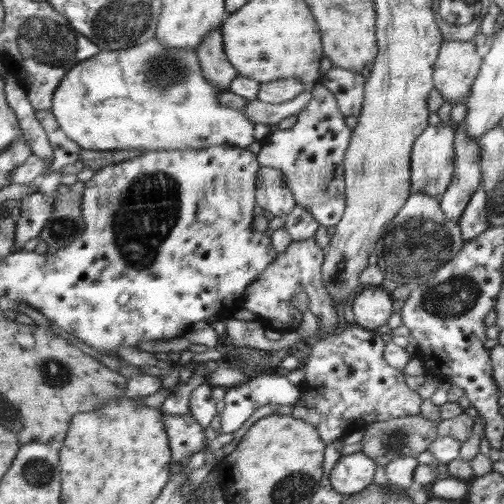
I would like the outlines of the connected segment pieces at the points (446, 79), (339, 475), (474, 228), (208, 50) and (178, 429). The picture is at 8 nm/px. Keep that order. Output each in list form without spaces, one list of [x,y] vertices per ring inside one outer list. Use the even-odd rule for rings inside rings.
[[[446,40],[434,70],[434,88],[445,101],[456,102],[471,92],[482,64],[484,59],[476,52],[474,40]]]
[[[362,452],[341,456],[330,472],[332,488],[345,496],[360,493],[374,478],[375,461]]]
[[[478,185],[477,192],[466,206],[465,212],[458,220],[461,236],[468,241],[481,235],[490,226],[486,210],[486,189],[484,185]]]
[[[215,29],[206,34],[201,46],[198,46],[196,50],[201,62],[202,74],[206,80],[228,91],[230,82],[236,80],[240,74],[237,67],[229,62],[228,55],[225,53],[222,30]]]
[[[190,413],[184,416],[166,416],[166,434],[172,446],[172,463],[187,463],[206,447],[204,427]]]

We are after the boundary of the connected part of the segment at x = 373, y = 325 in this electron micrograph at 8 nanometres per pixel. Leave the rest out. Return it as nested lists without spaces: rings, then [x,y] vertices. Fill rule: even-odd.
[[[367,286],[353,299],[352,310],[355,316],[355,325],[372,331],[377,330],[382,324],[388,322],[394,305],[385,288]]]

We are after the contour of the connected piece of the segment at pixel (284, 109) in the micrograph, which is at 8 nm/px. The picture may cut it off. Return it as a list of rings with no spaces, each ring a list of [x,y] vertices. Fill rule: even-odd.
[[[305,90],[302,94],[298,94],[296,98],[272,104],[259,101],[257,98],[248,101],[244,105],[244,109],[240,110],[246,118],[252,118],[253,122],[258,122],[264,125],[276,125],[288,118],[288,116],[297,115],[300,111],[306,109],[308,102],[312,99],[310,91]]]

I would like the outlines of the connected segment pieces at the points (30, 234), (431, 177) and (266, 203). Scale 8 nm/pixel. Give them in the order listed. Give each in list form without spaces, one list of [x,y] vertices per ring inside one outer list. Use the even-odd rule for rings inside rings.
[[[37,190],[20,199],[19,215],[16,216],[14,250],[10,253],[18,252],[25,242],[40,234],[54,210],[54,202],[58,195],[58,192],[48,195]]]
[[[430,126],[413,148],[413,189],[440,198],[454,177],[455,127]]]
[[[274,167],[260,168],[257,174],[256,199],[258,206],[277,219],[296,206],[293,193],[284,182],[282,170]]]

